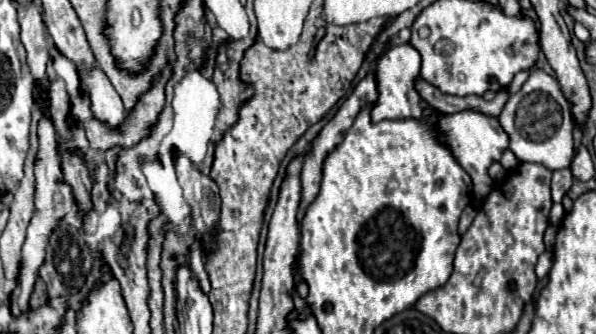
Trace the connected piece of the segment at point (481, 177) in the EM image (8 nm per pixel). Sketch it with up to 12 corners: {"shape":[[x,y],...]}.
{"shape":[[443,115],[439,137],[473,179],[477,199],[509,145],[495,117]]}

